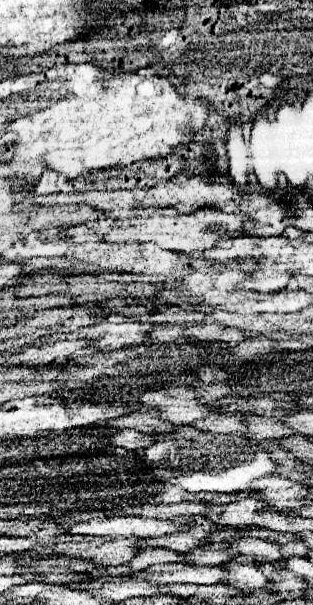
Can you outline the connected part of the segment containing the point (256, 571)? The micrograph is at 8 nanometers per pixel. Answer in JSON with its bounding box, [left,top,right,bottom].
[225,557,267,589]

